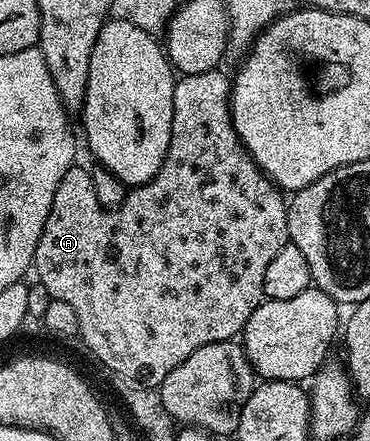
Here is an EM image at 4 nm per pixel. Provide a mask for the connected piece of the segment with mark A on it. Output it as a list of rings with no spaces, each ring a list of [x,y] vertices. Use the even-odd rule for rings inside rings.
[[[214,69],[214,70],[212,70],[212,71],[208,71],[208,72],[207,72],[207,73],[195,73],[195,74],[194,74],[194,75],[181,75],[181,76],[180,76],[180,78],[178,78],[178,79],[177,79],[177,80],[176,80],[176,82],[174,82],[174,85],[173,85],[173,116],[172,116],[172,117],[171,117],[171,145],[170,145],[170,146],[169,146],[169,148],[168,148],[168,149],[167,149],[167,157],[166,157],[166,158],[165,158],[165,160],[164,160],[164,161],[163,161],[163,165],[162,165],[162,166],[161,166],[161,168],[160,168],[160,169],[159,169],[159,173],[155,173],[155,177],[151,177],[151,181],[147,181],[147,182],[146,182],[146,183],[145,183],[145,184],[143,184],[143,185],[142,185],[142,186],[141,186],[141,187],[135,187],[135,188],[132,188],[132,190],[130,190],[130,191],[129,191],[129,192],[128,192],[128,194],[126,194],[126,197],[125,197],[125,199],[124,199],[124,201],[123,201],[123,202],[122,202],[122,203],[121,203],[121,204],[119,204],[119,206],[118,206],[118,207],[114,207],[114,208],[113,208],[113,210],[109,210],[109,209],[108,209],[108,208],[106,208],[106,207],[104,207],[104,206],[103,206],[103,205],[101,205],[101,204],[100,204],[100,203],[99,203],[99,198],[97,198],[97,197],[96,197],[96,193],[95,193],[95,185],[94,185],[94,184],[93,184],[93,183],[92,183],[92,177],[91,177],[91,174],[90,174],[90,172],[89,172],[89,171],[88,171],[88,170],[86,170],[86,171],[84,171],[84,169],[83,169],[83,168],[81,168],[81,165],[75,165],[75,166],[73,166],[73,168],[72,168],[72,169],[71,169],[71,170],[69,170],[69,172],[67,172],[67,173],[66,173],[66,175],[65,175],[65,176],[64,176],[64,177],[63,177],[63,181],[59,181],[59,189],[55,189],[55,201],[51,201],[51,213],[50,213],[50,214],[49,214],[49,216],[48,216],[48,217],[47,217],[47,225],[43,225],[43,233],[42,233],[42,234],[41,234],[41,236],[40,236],[40,237],[39,237],[39,245],[38,245],[38,246],[37,246],[37,248],[36,248],[36,249],[35,249],[35,257],[34,257],[34,258],[33,258],[33,265],[32,265],[32,270],[33,270],[33,271],[34,271],[34,272],[35,272],[35,275],[36,275],[36,271],[37,271],[37,276],[36,276],[36,278],[37,278],[37,279],[38,279],[38,280],[39,280],[39,281],[40,281],[40,283],[41,283],[41,284],[43,284],[43,286],[44,286],[44,287],[45,287],[45,288],[46,288],[46,289],[47,289],[47,293],[48,293],[48,294],[49,294],[49,297],[50,297],[50,299],[58,299],[58,300],[59,300],[59,301],[67,301],[67,305],[71,305],[71,309],[75,309],[75,317],[76,317],[76,319],[77,319],[77,320],[78,320],[78,321],[79,321],[79,329],[78,329],[78,330],[77,330],[77,335],[78,335],[78,336],[79,336],[79,339],[82,339],[82,341],[83,341],[83,342],[85,342],[85,347],[86,347],[86,349],[87,349],[87,350],[89,350],[89,351],[90,351],[90,353],[91,353],[91,354],[93,354],[93,355],[94,355],[94,357],[95,357],[95,358],[97,358],[97,359],[98,359],[98,361],[99,361],[99,362],[101,362],[101,363],[102,363],[102,365],[103,365],[103,366],[105,366],[105,367],[106,367],[106,369],[107,369],[107,370],[109,370],[109,371],[114,371],[114,373],[115,373],[115,374],[117,374],[117,377],[120,377],[120,378],[121,378],[121,379],[131,379],[131,380],[133,380],[133,382],[135,382],[135,383],[141,383],[141,384],[142,384],[142,385],[143,385],[143,386],[145,386],[145,387],[151,387],[151,388],[154,388],[154,389],[157,389],[157,388],[160,388],[160,385],[161,385],[161,382],[162,382],[162,381],[163,381],[163,377],[167,377],[167,373],[171,373],[171,369],[175,369],[175,365],[179,365],[179,361],[187,361],[187,357],[191,357],[191,353],[195,353],[195,349],[199,349],[199,348],[200,348],[200,347],[202,347],[202,346],[203,346],[203,345],[211,345],[211,344],[212,344],[212,343],[218,343],[218,342],[219,342],[219,341],[233,341],[233,340],[236,340],[236,339],[237,339],[237,338],[238,338],[238,336],[240,336],[240,335],[241,335],[241,334],[242,334],[242,332],[244,332],[244,330],[245,330],[245,326],[246,326],[246,325],[247,325],[247,321],[248,321],[248,320],[249,320],[249,318],[250,318],[250,317],[251,317],[251,313],[255,313],[255,309],[259,309],[259,305],[260,305],[260,304],[261,304],[261,303],[264,303],[264,302],[265,302],[265,300],[266,300],[266,297],[265,297],[265,290],[264,290],[264,289],[263,289],[263,273],[267,273],[267,265],[271,265],[271,261],[272,261],[272,259],[274,259],[274,257],[275,257],[275,253],[279,253],[279,249],[283,249],[283,248],[284,248],[284,247],[285,247],[285,244],[286,244],[286,243],[288,243],[288,242],[290,242],[290,237],[289,237],[289,226],[288,226],[288,225],[287,225],[287,213],[288,213],[288,212],[289,212],[289,209],[288,209],[288,206],[287,206],[287,199],[286,199],[286,196],[285,196],[285,195],[284,195],[284,194],[283,194],[283,192],[282,192],[282,190],[281,190],[281,188],[280,188],[280,187],[278,187],[278,186],[277,186],[277,184],[276,184],[276,183],[273,183],[273,182],[272,182],[272,181],[271,181],[271,180],[270,180],[270,179],[268,179],[268,178],[267,178],[267,177],[266,177],[266,176],[265,176],[265,175],[264,175],[264,174],[263,174],[263,173],[262,173],[262,171],[260,171],[260,170],[259,170],[259,168],[258,168],[258,167],[257,167],[257,162],[256,162],[256,161],[255,161],[255,160],[253,160],[253,158],[251,158],[251,156],[250,156],[250,155],[249,155],[249,153],[248,153],[248,151],[246,151],[246,149],[245,149],[245,146],[243,146],[243,144],[241,144],[241,138],[240,138],[240,137],[239,137],[239,136],[238,136],[238,135],[237,135],[237,134],[236,134],[236,133],[235,133],[235,125],[234,125],[234,124],[233,124],[233,108],[232,108],[232,106],[231,106],[231,79],[230,79],[230,76],[229,76],[229,75],[228,75],[228,74],[227,74],[227,75],[226,75],[226,76],[225,76],[225,75],[224,75],[224,73],[223,73],[223,72],[224,72],[224,70],[221,70],[221,69]]]

